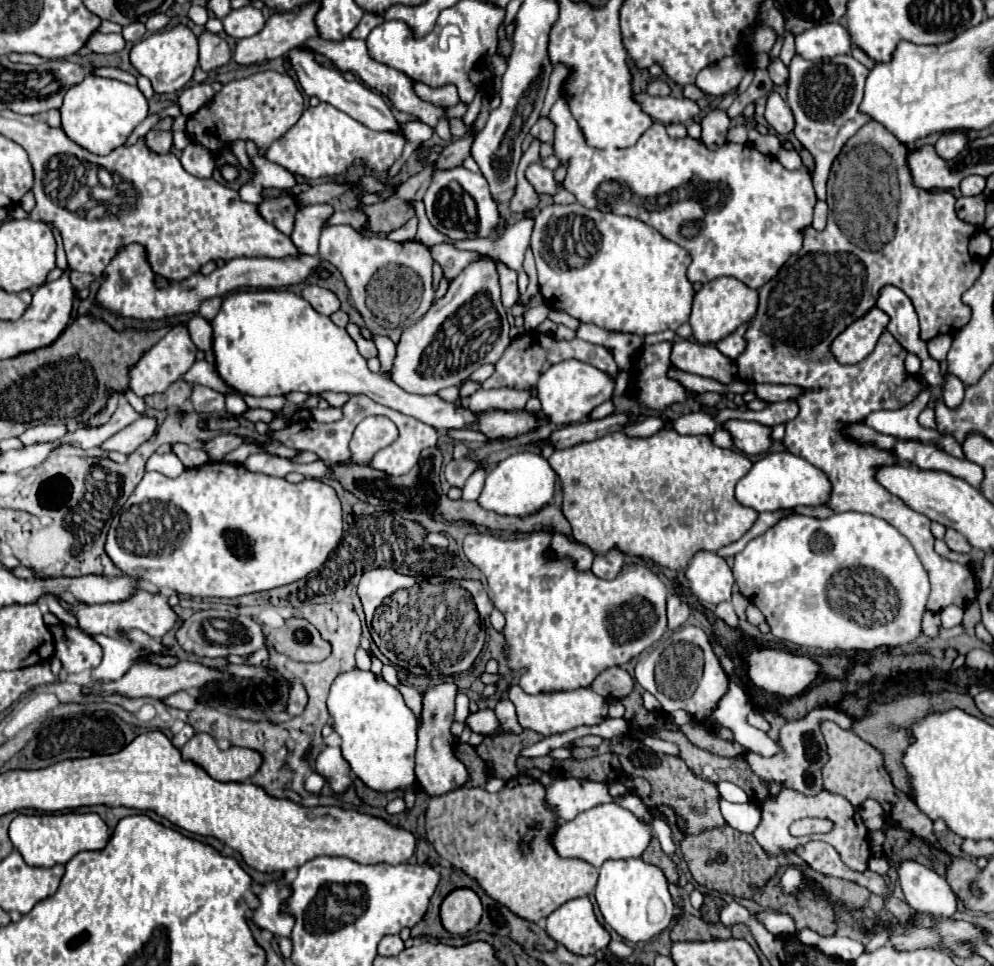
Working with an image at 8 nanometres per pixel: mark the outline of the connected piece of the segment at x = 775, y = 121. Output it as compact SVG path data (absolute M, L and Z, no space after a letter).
M770 94L768 102L766 102L766 114L764 114L766 122L782 136L790 134L794 128L794 114L790 110L790 106L780 98L780 94Z

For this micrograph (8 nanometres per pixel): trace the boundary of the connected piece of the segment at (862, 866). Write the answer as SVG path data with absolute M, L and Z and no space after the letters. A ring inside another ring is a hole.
M782 790L778 798L766 798L760 804L760 808L762 808L762 822L752 836L758 840L758 844L768 854L768 858L776 858L782 852L792 852L794 848L798 848L800 844L806 844L810 840L824 840L830 846L834 846L834 850L840 854L842 862L850 870L864 872L868 868L868 860L870 860L868 828L860 816L860 810L856 806L852 806L846 798L840 798L830 792L820 792L820 794L816 794L816 798L804 798L802 794L796 794L792 790ZM794 818L828 818L834 824L834 828L826 834L812 834L812 836L804 836L804 838L794 838L788 832Z

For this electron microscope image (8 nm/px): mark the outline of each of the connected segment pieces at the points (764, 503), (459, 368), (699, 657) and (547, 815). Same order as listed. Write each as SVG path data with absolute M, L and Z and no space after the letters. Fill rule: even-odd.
M772 452L762 460L754 462L752 470L736 484L736 500L756 512L776 512L794 506L820 506L830 500L832 482L830 478L808 460L790 452Z
M482 254L478 260L470 262L448 286L448 292L438 298L432 308L424 314L424 318L420 318L416 324L408 326L402 336L400 342L396 344L396 358L390 370L390 380L396 382L400 388L404 388L406 392L412 394L435 394L440 388L448 388L454 386L454 380L466 380L476 368L480 368L482 364L496 364L504 350L508 348L508 344L512 342L510 338L510 324L506 318L506 308L502 306L502 298L500 298L500 276L498 276L498 260L494 256ZM448 330L454 330L454 334L450 338Z
M682 626L672 636L660 640L646 652L636 664L636 682L654 694L666 712L686 710L696 722L706 726L714 736L722 740L734 740L734 732L726 726L718 726L710 720L710 714L718 708L718 702L728 692L728 674L724 672L718 656L712 650L710 638L702 628Z
M524 774L510 778L496 794L484 788L460 788L436 796L426 810L426 836L432 848L474 878L492 900L528 922L540 922L572 898L590 896L598 880L592 864L560 858L548 836L534 832L556 826L558 820L544 806L544 786Z

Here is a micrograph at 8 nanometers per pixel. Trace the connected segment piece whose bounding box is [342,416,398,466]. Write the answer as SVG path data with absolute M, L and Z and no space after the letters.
M368 416L364 418L350 440L350 460L342 464L354 466L370 466L376 452L390 446L398 438L398 430L392 420L384 416Z

